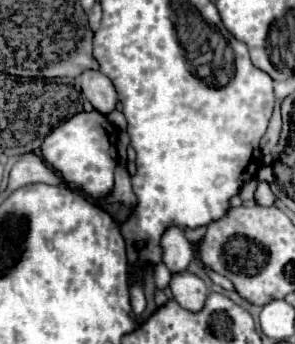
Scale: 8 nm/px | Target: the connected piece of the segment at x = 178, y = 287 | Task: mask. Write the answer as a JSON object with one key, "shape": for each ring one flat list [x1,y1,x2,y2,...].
{"shape":[[175,274,169,284,173,298,179,306,183,306,189,312,199,312,205,306,205,300,209,296,209,290,201,278,195,274]]}

